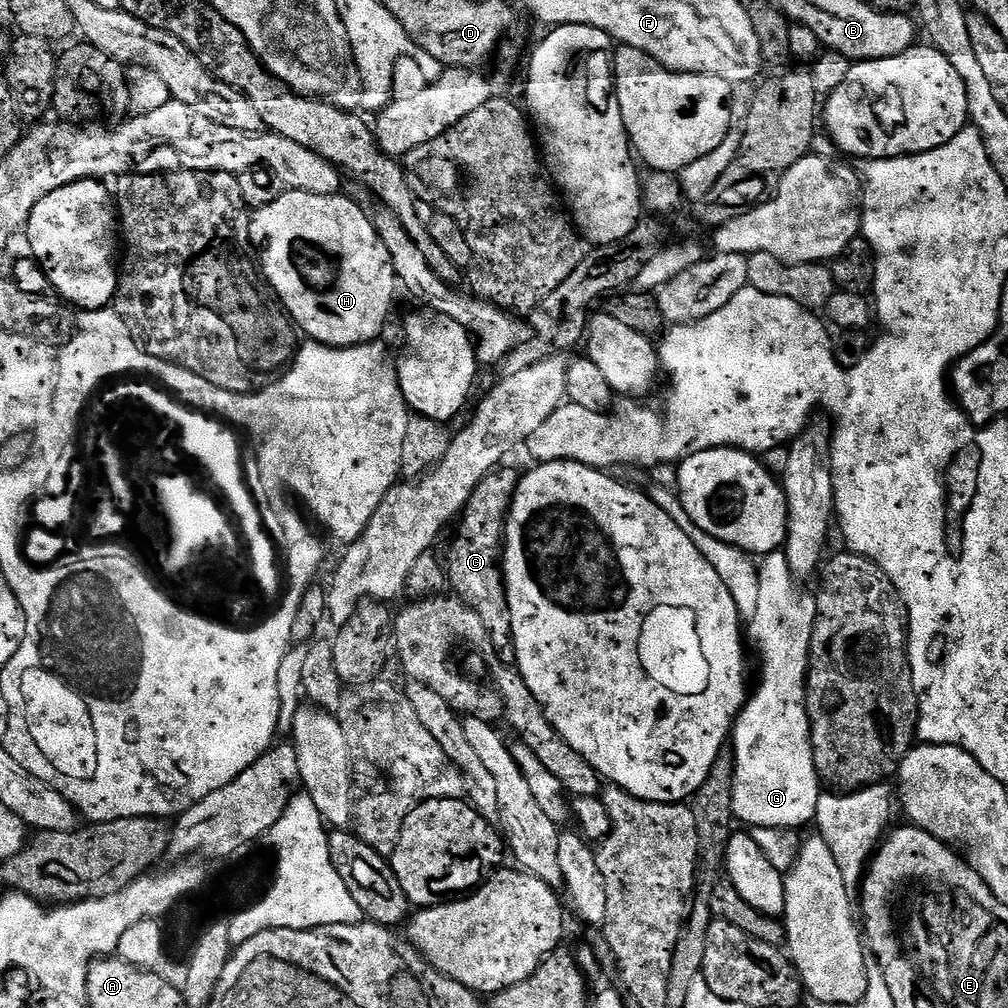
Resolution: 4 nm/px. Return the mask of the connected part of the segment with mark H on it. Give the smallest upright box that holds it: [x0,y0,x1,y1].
[250,190,398,348]

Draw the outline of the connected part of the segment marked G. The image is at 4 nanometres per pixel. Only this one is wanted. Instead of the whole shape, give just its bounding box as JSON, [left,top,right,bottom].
[730,550,822,830]

